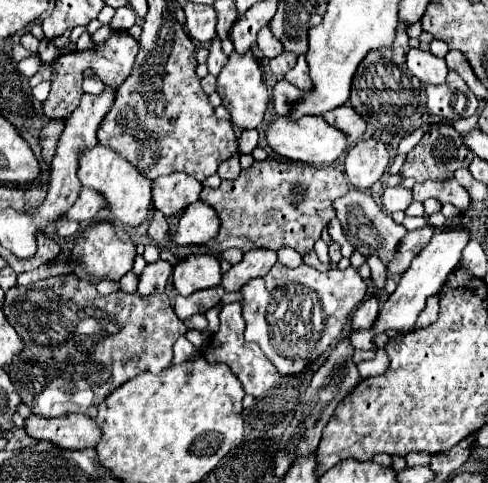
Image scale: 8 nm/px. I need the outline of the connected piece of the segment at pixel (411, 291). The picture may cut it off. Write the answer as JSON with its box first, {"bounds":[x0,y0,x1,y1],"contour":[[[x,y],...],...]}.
{"bounds":[349,225,469,351],"contour":[[[453,225],[453,227],[449,227],[447,231],[443,231],[439,235],[433,235],[431,243],[413,259],[411,267],[399,279],[395,293],[391,293],[389,299],[385,301],[385,305],[379,309],[377,321],[369,329],[357,329],[349,335],[349,343],[351,343],[353,351],[375,351],[377,349],[377,345],[373,343],[375,335],[381,335],[389,329],[395,329],[395,331],[401,331],[401,333],[413,331],[415,321],[417,321],[419,313],[423,311],[427,297],[437,295],[443,289],[443,285],[447,283],[447,275],[453,273],[455,267],[459,265],[461,251],[467,243],[469,243],[469,235],[463,233],[459,225]]]}

